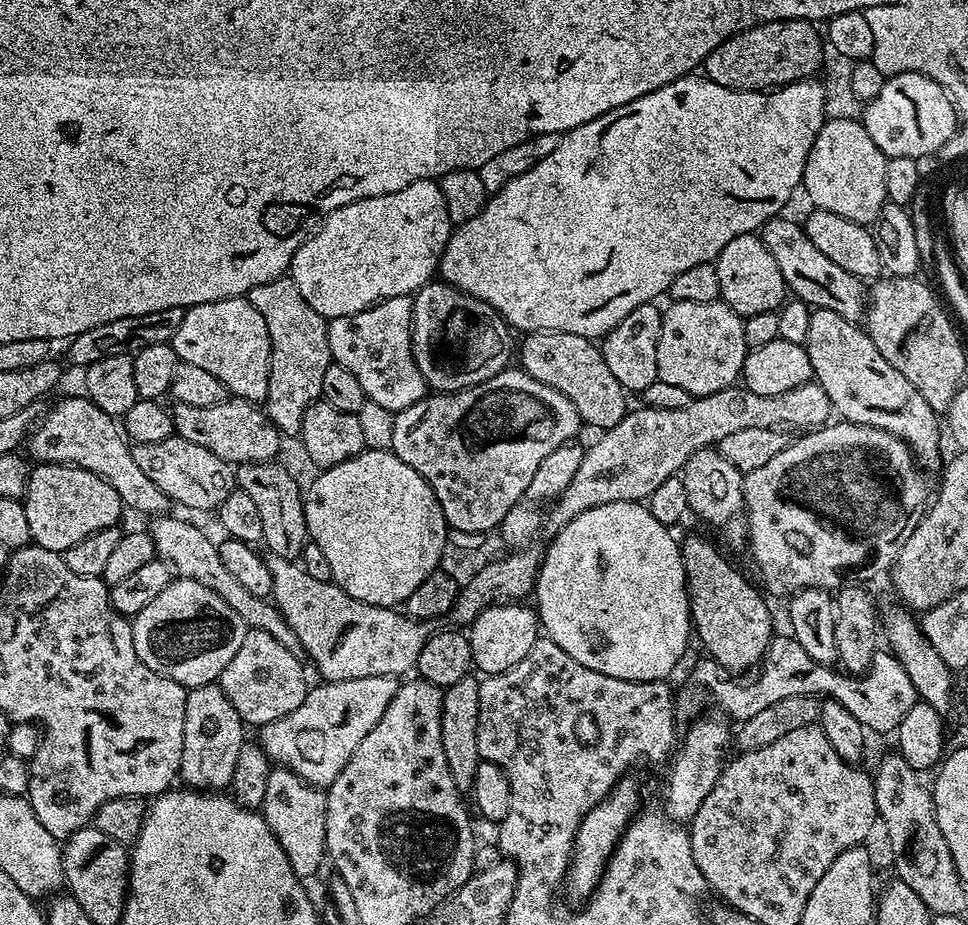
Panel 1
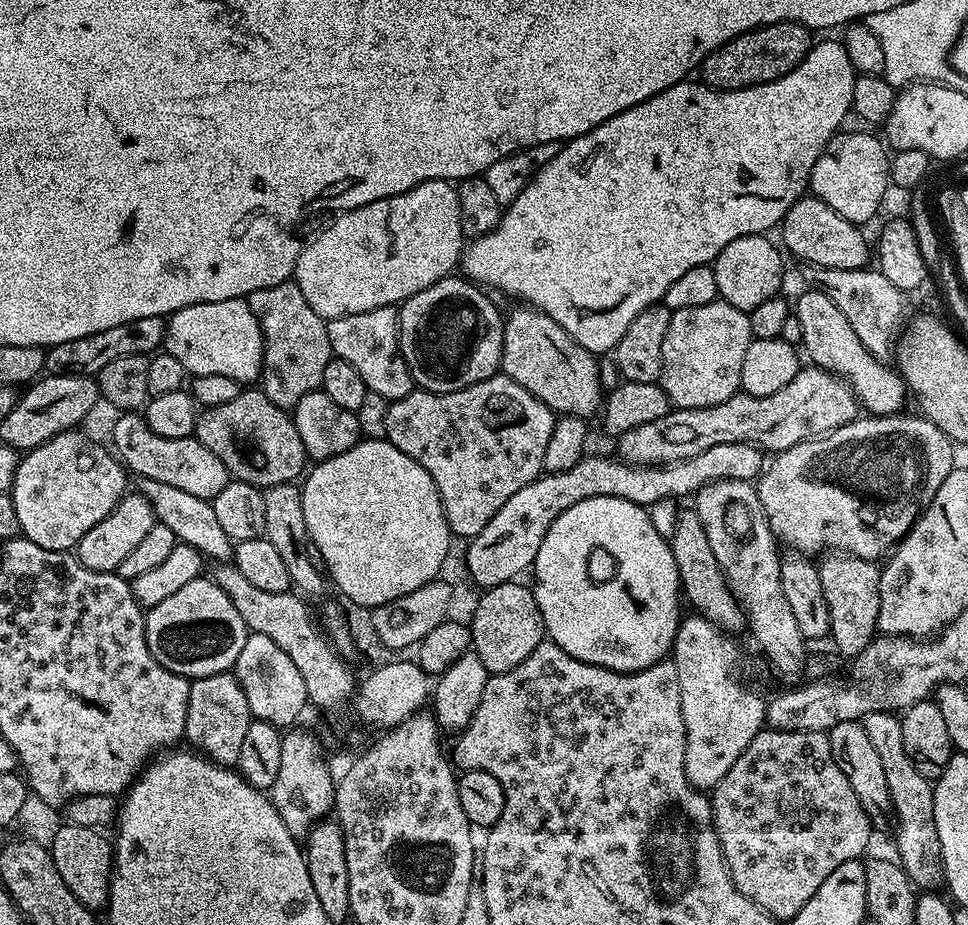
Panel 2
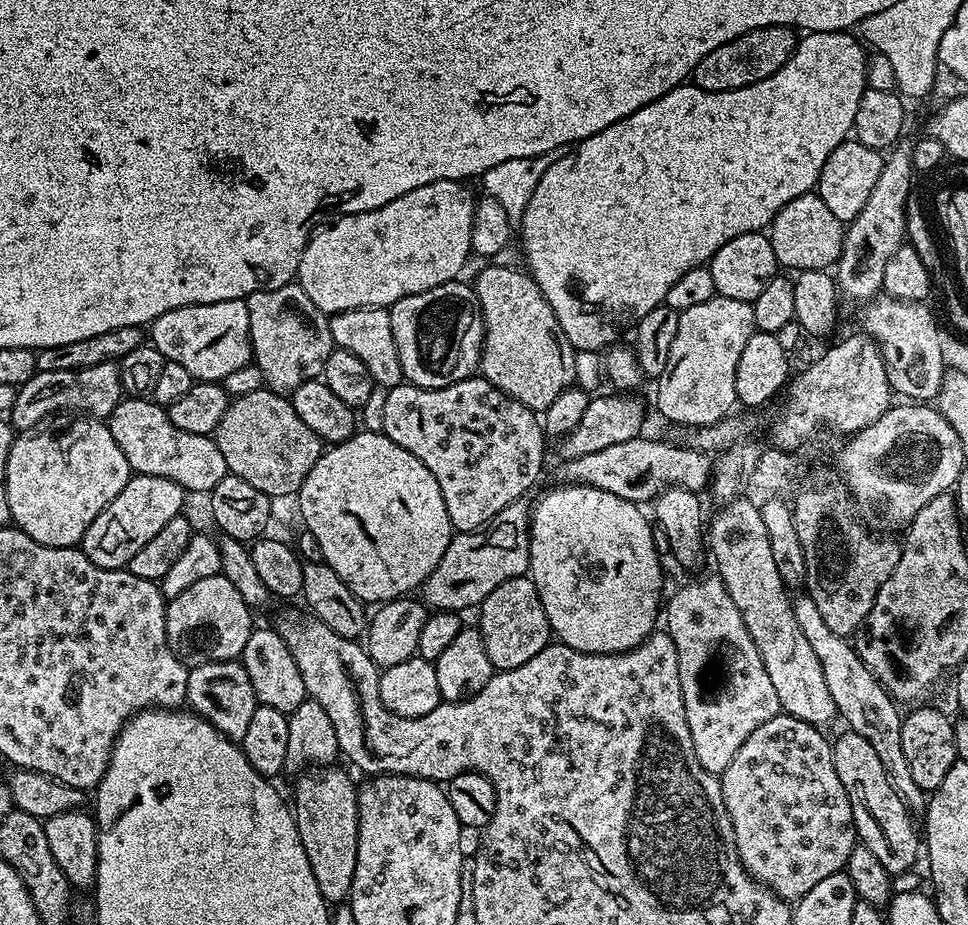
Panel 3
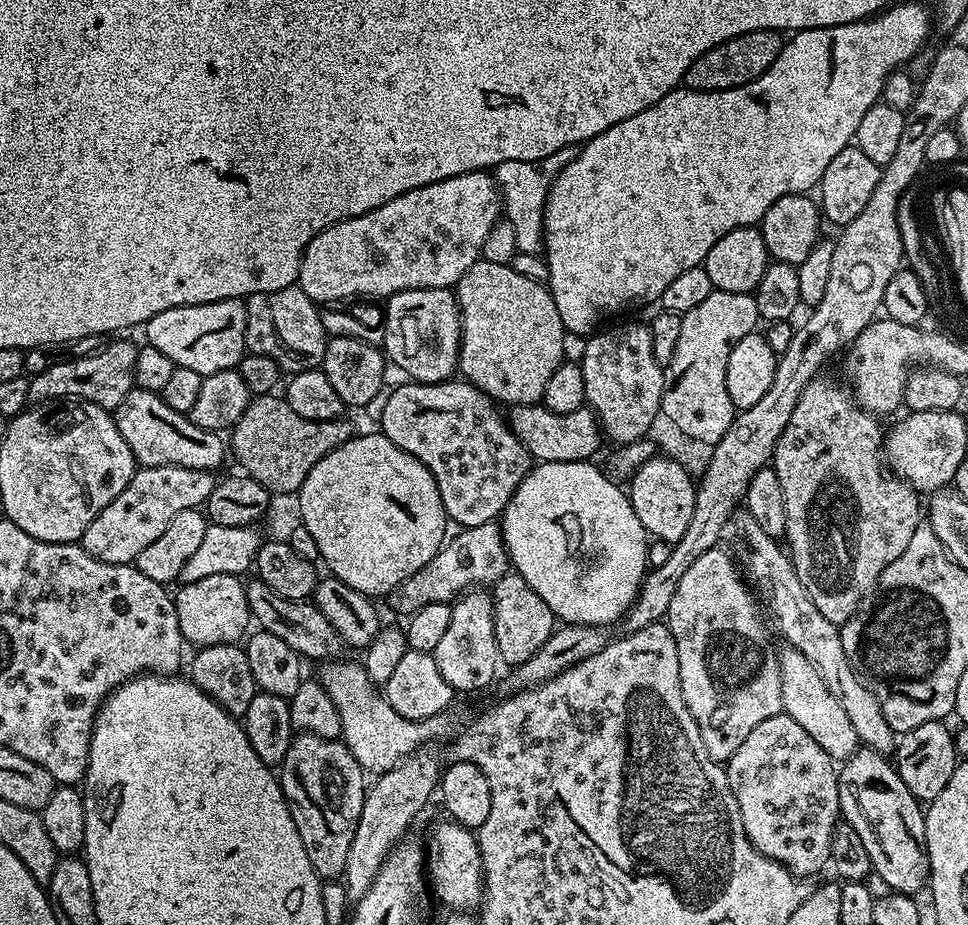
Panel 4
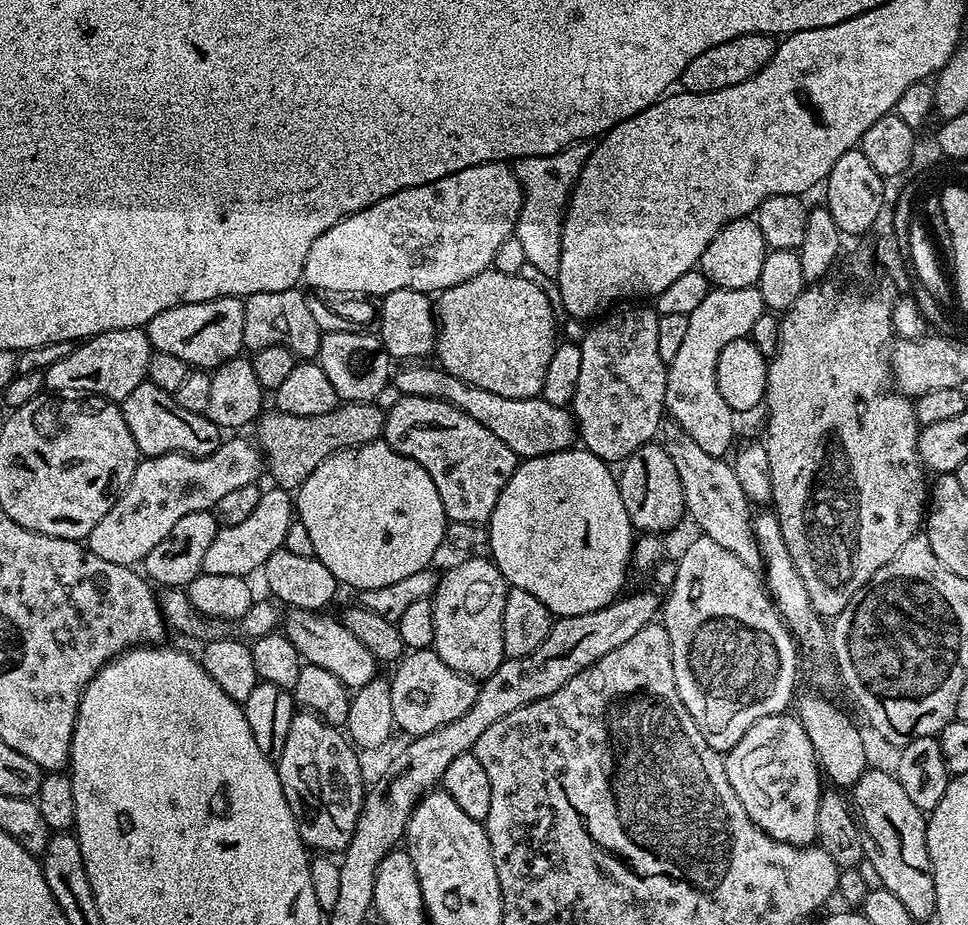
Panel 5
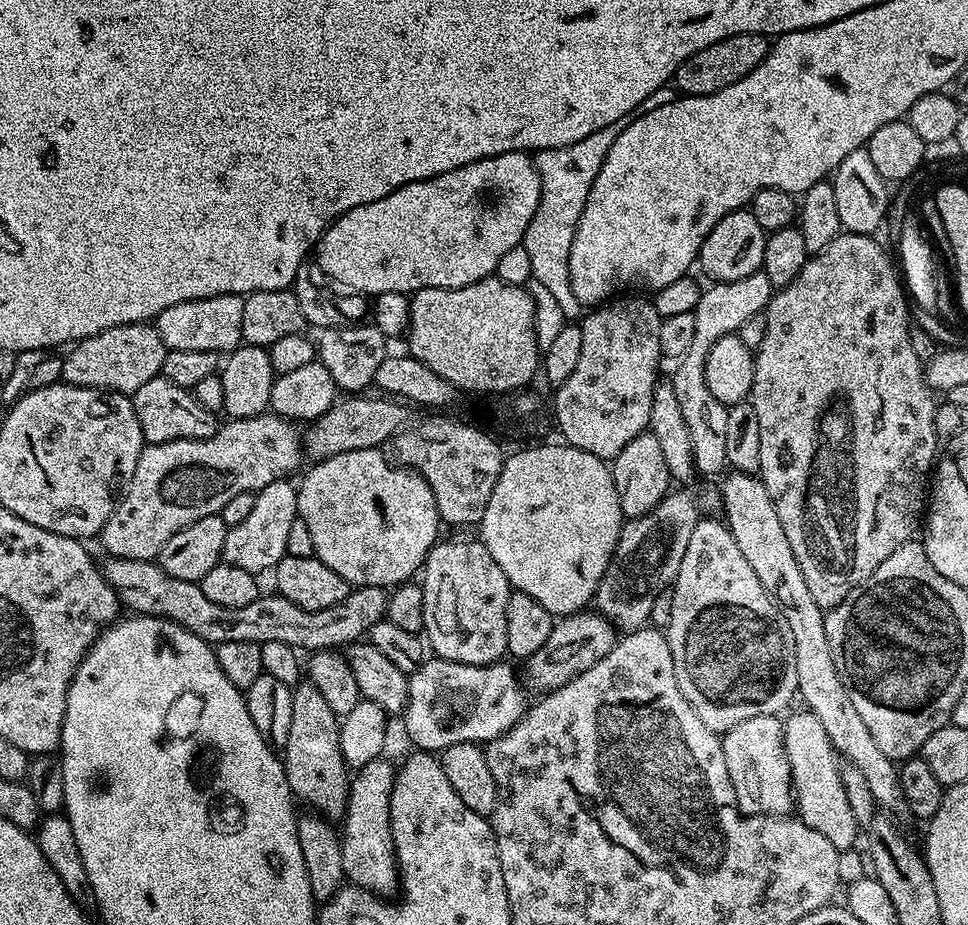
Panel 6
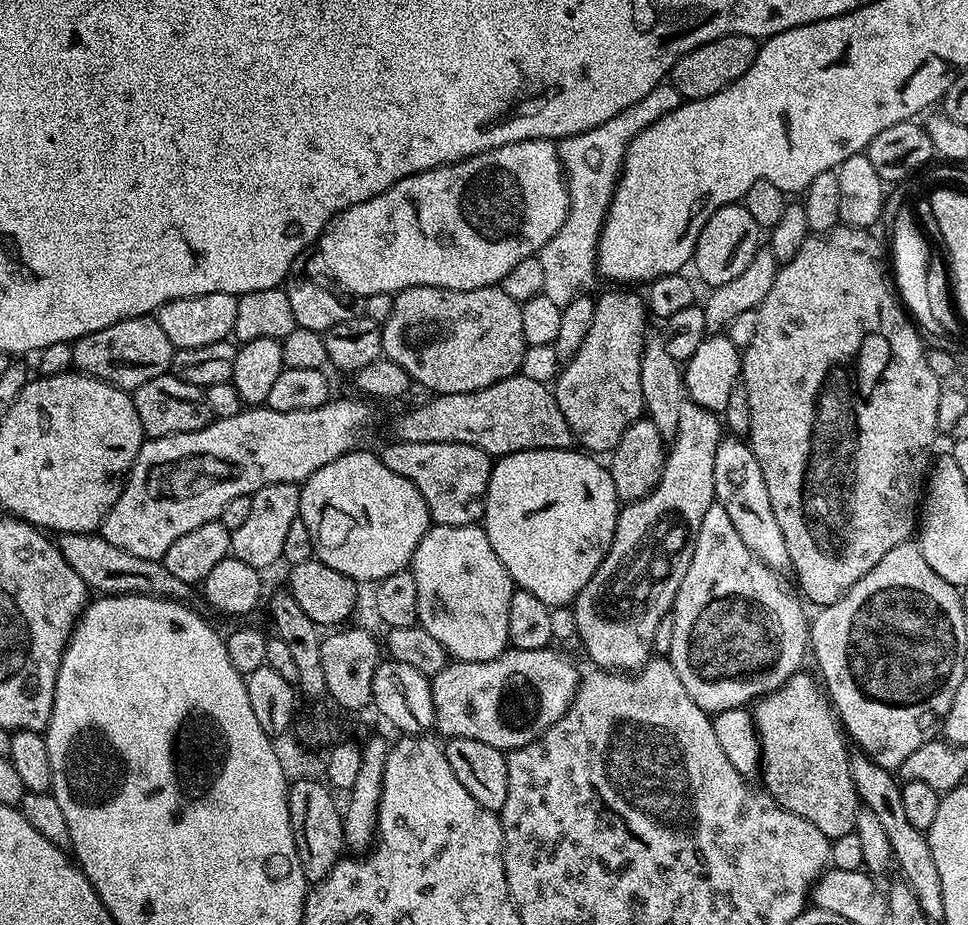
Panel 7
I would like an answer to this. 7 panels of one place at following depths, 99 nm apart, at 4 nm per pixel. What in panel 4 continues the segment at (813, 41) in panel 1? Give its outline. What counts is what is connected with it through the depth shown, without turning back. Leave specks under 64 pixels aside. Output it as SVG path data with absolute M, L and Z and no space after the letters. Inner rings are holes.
M771 28L754 30L746 34L738 34L738 38L730 38L714 46L714 50L706 50L702 58L690 62L690 70L686 70L682 81L683 87L695 92L721 92L754 82L754 78L770 70L770 66L784 49L785 41L780 40L780 36L779 31Z

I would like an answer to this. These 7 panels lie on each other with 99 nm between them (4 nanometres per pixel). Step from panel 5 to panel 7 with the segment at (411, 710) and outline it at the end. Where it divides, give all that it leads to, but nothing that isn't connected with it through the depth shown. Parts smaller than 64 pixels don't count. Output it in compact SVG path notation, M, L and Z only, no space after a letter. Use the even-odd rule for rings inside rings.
M552 646L538 650L509 647L502 655L486 662L456 660L445 664L443 670L430 680L436 711L435 731L440 731L444 738L474 738L501 750L521 748L534 742L547 728L554 726L562 714L566 714L582 679L582 672L554 649Z

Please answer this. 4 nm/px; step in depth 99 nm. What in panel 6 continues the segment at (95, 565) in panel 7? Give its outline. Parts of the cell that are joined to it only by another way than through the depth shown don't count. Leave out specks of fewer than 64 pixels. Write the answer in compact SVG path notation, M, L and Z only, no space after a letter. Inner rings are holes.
M108 556L105 561L102 564L104 580L116 591L121 605L129 613L161 616L182 626L190 634L198 634L198 638L213 646L222 642L254 642L258 645L286 642L297 650L308 648L309 653L334 650L367 637L372 626L388 614L389 593L374 586L353 587L338 606L330 606L326 610L307 612L278 594L261 594L247 606L218 606L218 602L210 602L210 598L202 594L197 581L173 578L160 568L156 560Z

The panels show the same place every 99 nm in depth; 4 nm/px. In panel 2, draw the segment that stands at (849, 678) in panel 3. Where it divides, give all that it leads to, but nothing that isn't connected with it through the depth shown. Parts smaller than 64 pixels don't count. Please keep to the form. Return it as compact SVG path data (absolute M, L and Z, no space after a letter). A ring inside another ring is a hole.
M868 712L862 717L862 723L874 750L878 750L878 759L882 762L883 773L886 774L894 824L896 820L895 859L917 889L939 889L944 879L944 863L938 842L938 826L934 826L933 781L927 780L922 774L918 774L918 770L914 770L914 762L910 762L906 746L902 742L902 726L897 713Z

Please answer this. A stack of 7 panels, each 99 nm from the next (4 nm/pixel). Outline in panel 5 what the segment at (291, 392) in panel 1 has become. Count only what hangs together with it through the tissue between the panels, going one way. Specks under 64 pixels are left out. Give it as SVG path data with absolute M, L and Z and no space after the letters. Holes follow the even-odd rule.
M299 287L277 292L263 292L243 297L244 317L242 318L242 338L244 348L249 353L262 350L266 346L286 346L297 358L315 358L320 349L322 335L318 322L310 315L309 297L300 293Z

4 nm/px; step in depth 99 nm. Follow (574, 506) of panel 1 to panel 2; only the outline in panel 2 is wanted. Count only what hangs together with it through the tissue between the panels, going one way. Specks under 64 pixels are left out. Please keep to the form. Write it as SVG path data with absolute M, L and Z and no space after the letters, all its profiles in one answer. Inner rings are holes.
M815 366L801 367L798 374L794 374L794 378L790 378L790 382L786 382L786 386L782 386L782 390L776 391L774 394L766 394L766 398L758 398L746 394L743 390L734 393L730 398L726 398L726 402L718 402L718 406L706 406L705 408L676 408L666 414L665 417L657 418L654 422L645 422L638 425L629 432L625 432L619 437L620 452L619 459L627 460L629 464L673 464L675 460L685 460L686 458L694 458L694 454L702 454L702 450L710 450L710 446L722 446L722 442L746 442L747 444L755 444L757 448L768 454L785 452L790 446L794 446L803 440L813 440L815 436L824 436L827 432L838 430L842 426L846 426L851 420L857 419L858 405L856 396L852 393L851 388L832 372L827 372L824 368Z

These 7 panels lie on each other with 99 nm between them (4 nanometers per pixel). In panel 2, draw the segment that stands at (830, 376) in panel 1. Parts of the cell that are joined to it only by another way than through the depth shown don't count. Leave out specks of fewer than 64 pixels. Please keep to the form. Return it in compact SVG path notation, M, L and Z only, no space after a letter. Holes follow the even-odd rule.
M809 287L804 291L808 292L802 293L797 298L796 304L794 300L794 314L798 318L799 324L802 325L800 344L806 356L806 351L808 351L808 356L812 359L809 361L815 367L824 368L827 372L839 376L851 388L852 393L856 396L857 405L865 413L873 416L891 416L899 413L903 409L900 407L904 404L904 396L906 397L906 385L900 372L895 367L887 368L889 365L885 361L876 359L865 350L858 334L854 334L854 326L850 326L850 322L846 322L846 314L842 314L842 310L838 310L838 306L834 306L834 302L830 302L830 298L826 298L826 294L822 294L814 287Z

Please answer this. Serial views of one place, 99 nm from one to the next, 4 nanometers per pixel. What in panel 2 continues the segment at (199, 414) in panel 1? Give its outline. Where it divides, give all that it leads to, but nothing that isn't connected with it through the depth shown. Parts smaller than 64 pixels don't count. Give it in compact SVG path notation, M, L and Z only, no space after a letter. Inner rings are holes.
M256 386L245 387L238 394L238 398L222 402L222 406L204 408L196 423L194 439L202 442L202 446L206 446L206 450L210 450L210 454L214 454L214 458L218 458L222 466L226 466L229 477L253 484L261 490L279 484L291 484L297 479L295 476L299 477L306 468L306 457L302 438L298 435L298 426L285 409L274 406L274 402L270 402L264 391Z

